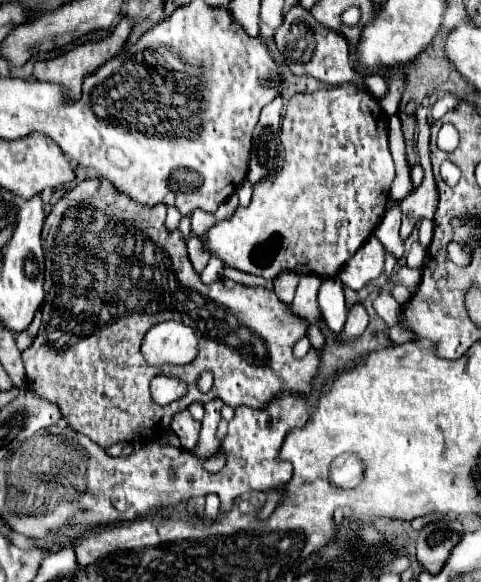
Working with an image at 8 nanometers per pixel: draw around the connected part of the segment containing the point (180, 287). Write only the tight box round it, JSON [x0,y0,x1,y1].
[22,177,320,449]

